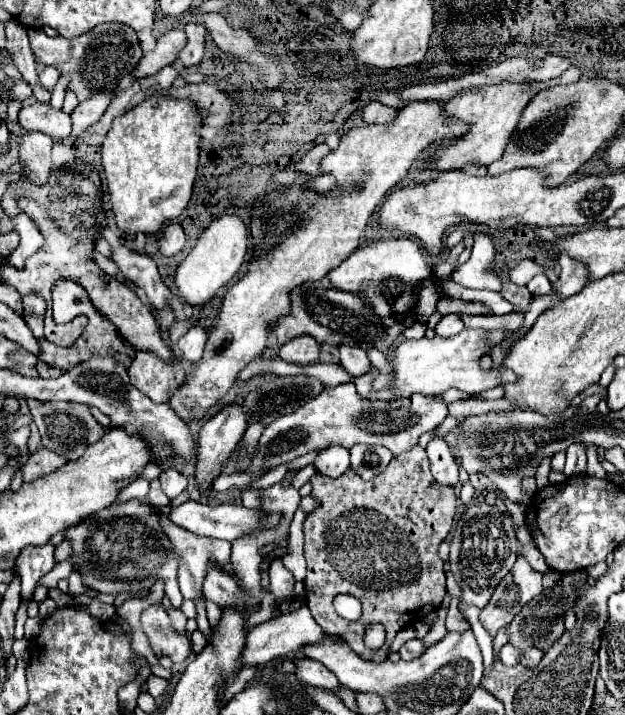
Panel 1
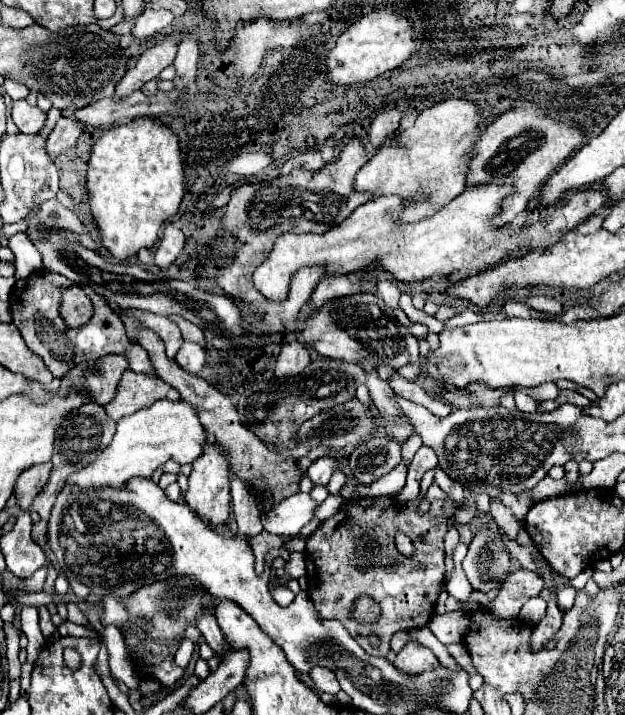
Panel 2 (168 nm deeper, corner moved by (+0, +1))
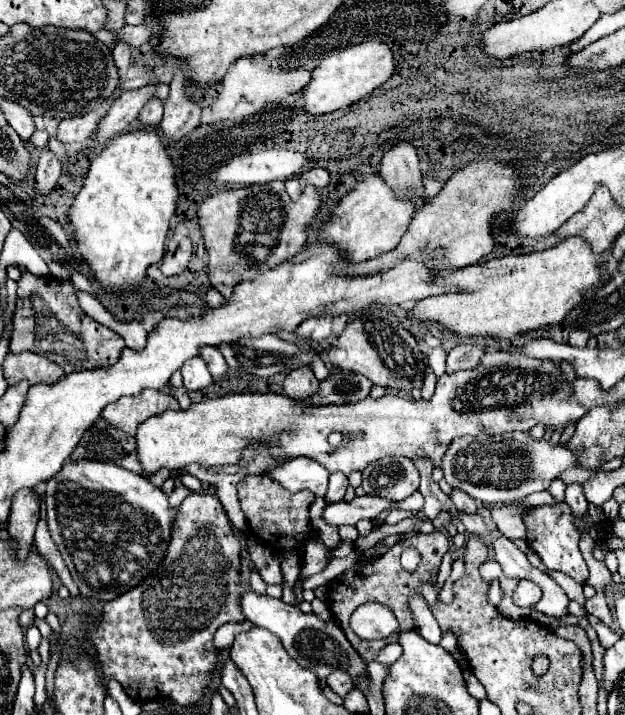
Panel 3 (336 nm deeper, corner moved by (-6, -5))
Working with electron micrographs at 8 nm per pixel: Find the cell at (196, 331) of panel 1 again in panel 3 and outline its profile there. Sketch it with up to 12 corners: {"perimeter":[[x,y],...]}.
{"perimeter":[[200,356],[184,362],[186,390],[212,384],[208,366]]}

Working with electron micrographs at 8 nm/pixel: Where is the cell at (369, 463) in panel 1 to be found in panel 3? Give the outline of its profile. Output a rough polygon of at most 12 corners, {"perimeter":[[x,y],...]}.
{"perimeter":[[404,456],[362,470],[362,488],[392,502],[418,490],[418,470]]}

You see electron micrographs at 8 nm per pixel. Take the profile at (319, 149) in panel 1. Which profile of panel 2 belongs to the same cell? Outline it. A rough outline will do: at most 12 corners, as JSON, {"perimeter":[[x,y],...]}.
{"perimeter":[[304,152],[290,158],[280,174],[288,170],[320,170],[324,160],[320,152]]}

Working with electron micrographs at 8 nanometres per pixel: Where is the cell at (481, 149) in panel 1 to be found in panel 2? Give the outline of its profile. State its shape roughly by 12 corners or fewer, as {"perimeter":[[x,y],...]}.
{"perimeter":[[426,108],[354,188],[410,202],[418,222],[464,190],[466,152],[494,118]]}

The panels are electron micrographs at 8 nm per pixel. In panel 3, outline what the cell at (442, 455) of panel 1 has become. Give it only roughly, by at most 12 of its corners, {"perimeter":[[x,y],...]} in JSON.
{"perimeter":[[460,490],[450,494],[454,506],[466,514],[476,512],[476,502]]}

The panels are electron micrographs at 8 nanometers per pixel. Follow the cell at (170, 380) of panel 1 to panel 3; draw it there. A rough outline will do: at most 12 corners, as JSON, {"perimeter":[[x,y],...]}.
{"perimeter":[[142,390],[108,404],[102,418],[136,434],[140,422],[180,410],[174,396]]}

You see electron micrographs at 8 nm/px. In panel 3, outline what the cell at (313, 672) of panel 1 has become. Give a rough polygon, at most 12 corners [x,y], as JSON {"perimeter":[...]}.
{"perimeter":[[332,672],[326,686],[338,696],[352,690],[352,680],[346,672]]}

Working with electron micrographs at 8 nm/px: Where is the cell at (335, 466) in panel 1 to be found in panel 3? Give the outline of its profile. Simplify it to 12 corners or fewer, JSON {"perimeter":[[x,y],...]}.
{"perimeter":[[304,456],[288,460],[274,476],[292,492],[324,496],[328,470]]}

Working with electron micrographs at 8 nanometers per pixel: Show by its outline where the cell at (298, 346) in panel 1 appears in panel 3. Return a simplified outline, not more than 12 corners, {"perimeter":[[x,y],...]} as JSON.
{"perimeter":[[308,366],[284,378],[284,392],[294,400],[316,392],[320,382]]}

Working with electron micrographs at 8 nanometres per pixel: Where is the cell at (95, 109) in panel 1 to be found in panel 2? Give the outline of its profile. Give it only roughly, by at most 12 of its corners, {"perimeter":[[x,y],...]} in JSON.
{"perimeter":[[62,116],[46,140],[46,152],[60,156],[76,144],[84,126]]}

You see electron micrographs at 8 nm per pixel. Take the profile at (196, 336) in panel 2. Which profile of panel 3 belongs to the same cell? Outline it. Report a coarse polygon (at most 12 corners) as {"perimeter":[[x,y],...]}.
{"perimeter":[[202,346],[206,360],[214,380],[226,374],[228,366],[218,348]]}

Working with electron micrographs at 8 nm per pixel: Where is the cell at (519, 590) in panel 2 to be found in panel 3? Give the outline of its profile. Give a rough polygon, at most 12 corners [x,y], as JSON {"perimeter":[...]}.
{"perimeter":[[520,580],[512,600],[534,608],[542,592],[536,584]]}

